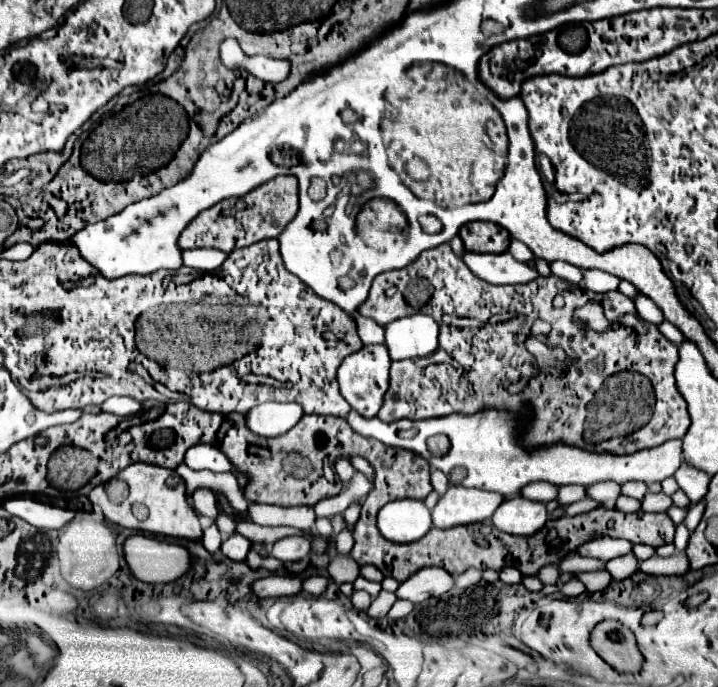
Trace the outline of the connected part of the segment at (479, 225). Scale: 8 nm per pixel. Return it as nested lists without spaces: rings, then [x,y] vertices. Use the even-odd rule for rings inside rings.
[[[471,222],[459,232],[465,250],[501,254],[509,246],[509,232],[493,222]]]

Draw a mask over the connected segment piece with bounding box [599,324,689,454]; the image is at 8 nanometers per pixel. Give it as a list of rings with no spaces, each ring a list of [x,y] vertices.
[[[651,324],[647,334],[635,334],[633,332],[633,370],[651,378],[653,388],[655,388],[655,396],[657,396],[655,412],[653,412],[651,420],[641,430],[633,432],[631,436],[621,436],[615,440],[601,442],[599,452],[609,450],[613,454],[631,454],[635,450],[655,448],[655,446],[661,446],[663,442],[671,440],[671,438],[683,438],[685,436],[685,432],[689,428],[689,412],[685,408],[685,398],[681,396],[681,392],[677,392],[677,386],[675,386],[675,376],[673,376],[675,364],[677,364],[677,344],[669,342],[659,332],[657,326]]]

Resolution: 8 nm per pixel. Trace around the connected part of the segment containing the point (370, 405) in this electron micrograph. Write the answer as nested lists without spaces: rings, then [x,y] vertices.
[[[367,344],[361,350],[349,354],[337,372],[337,382],[341,388],[343,398],[351,404],[353,410],[357,410],[365,418],[373,418],[383,402],[383,394],[389,388],[389,366],[391,358],[385,348],[385,344]]]

